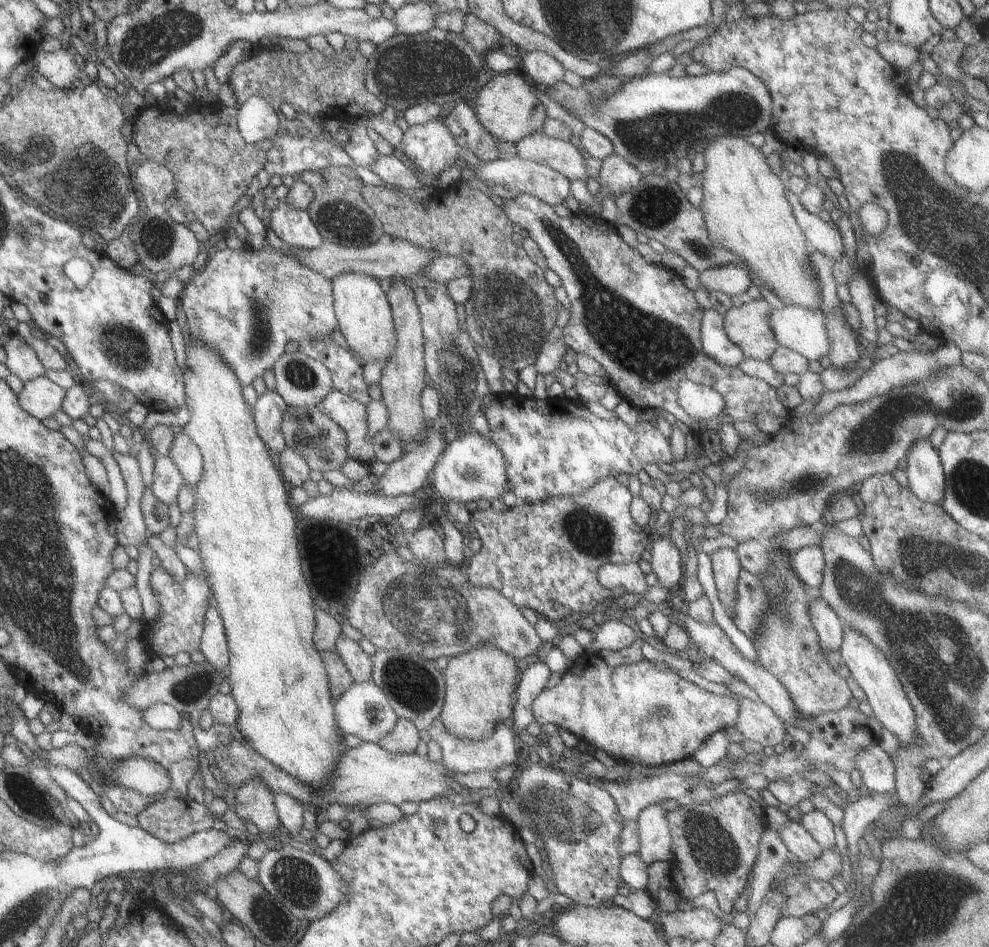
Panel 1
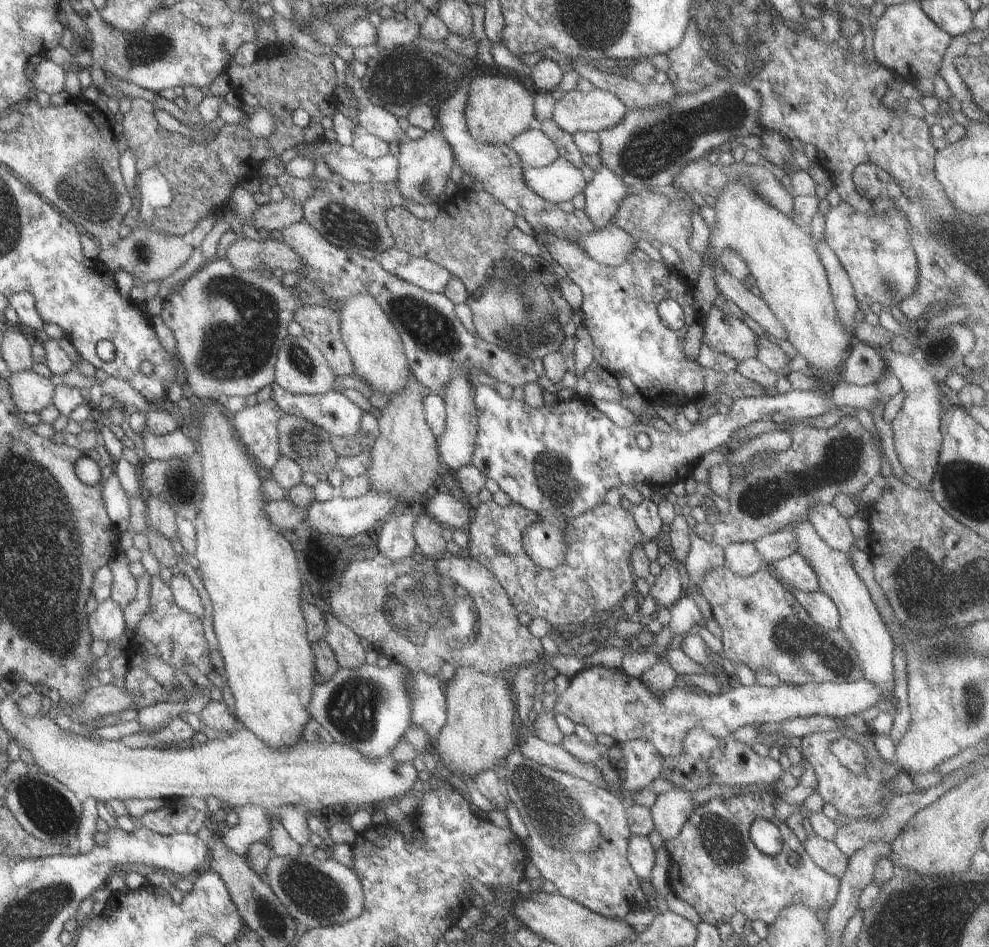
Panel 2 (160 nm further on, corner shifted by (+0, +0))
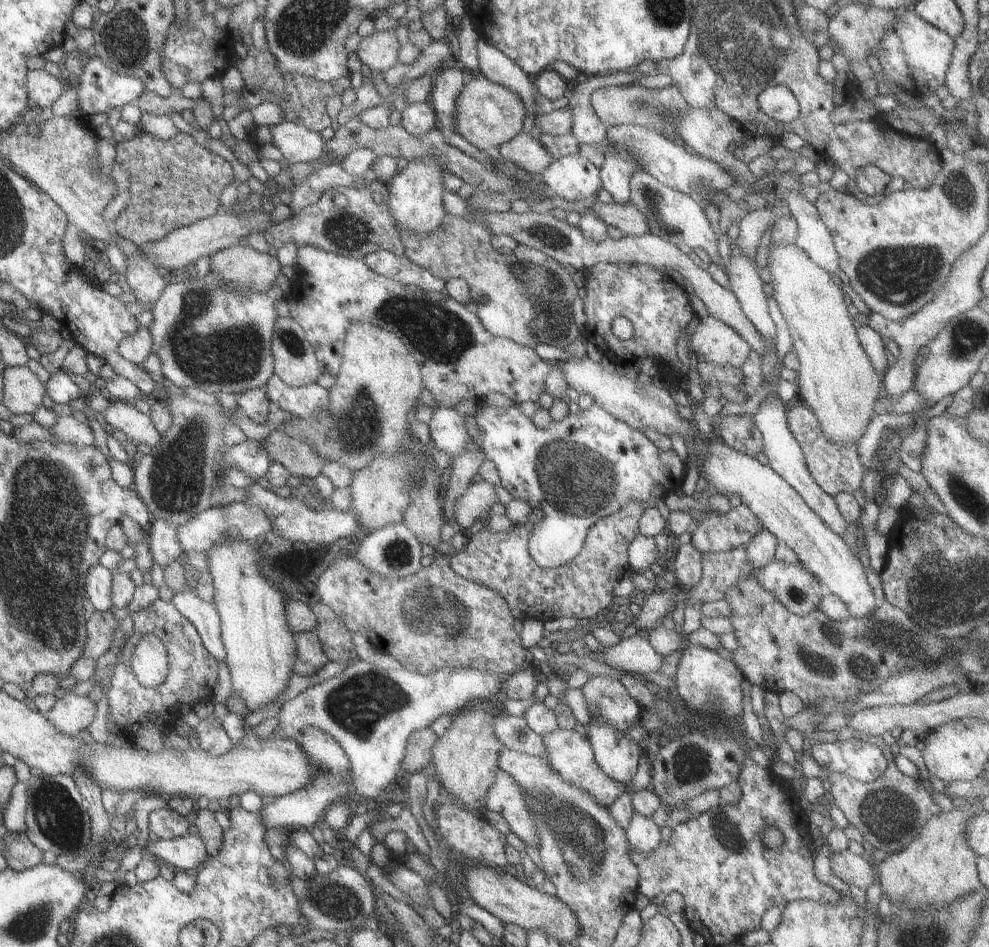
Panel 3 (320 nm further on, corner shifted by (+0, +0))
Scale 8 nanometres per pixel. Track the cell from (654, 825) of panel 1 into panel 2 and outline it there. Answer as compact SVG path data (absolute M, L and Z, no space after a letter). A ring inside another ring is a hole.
M670 789L655 797L648 808L652 818L653 829L659 832L665 848L678 832L689 815L695 810L695 802L687 791Z

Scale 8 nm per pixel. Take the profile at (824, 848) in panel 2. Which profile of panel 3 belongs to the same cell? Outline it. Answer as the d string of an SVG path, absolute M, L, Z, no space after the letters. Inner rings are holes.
M829 849L829 859L833 874L848 886L866 890L876 879L872 866L861 855L847 850L831 852Z

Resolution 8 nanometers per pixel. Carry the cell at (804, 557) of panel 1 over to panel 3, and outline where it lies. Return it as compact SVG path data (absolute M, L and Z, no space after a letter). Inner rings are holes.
M769 561L756 572L759 586L771 594L787 609L802 617L808 612L817 610L819 601L825 596L825 588L820 582L797 563L789 564L781 561Z

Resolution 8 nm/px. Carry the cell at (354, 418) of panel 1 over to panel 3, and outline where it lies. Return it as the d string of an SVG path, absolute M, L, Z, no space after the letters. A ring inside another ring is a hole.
M272 374L263 385L268 404L294 414L295 417L317 416L327 404L328 390L317 383L290 387Z

